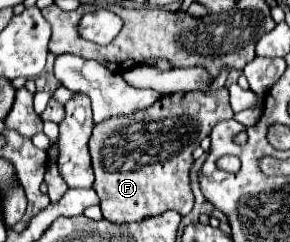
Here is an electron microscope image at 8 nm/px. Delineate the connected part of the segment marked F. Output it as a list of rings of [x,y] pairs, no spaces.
[[[227,88],[217,90],[211,96],[199,92],[177,92],[161,96],[149,110],[141,114],[129,114],[125,118],[109,118],[109,122],[99,122],[93,128],[93,136],[89,142],[93,170],[95,170],[95,192],[101,198],[101,210],[109,222],[137,222],[143,218],[159,216],[165,210],[177,210],[181,216],[187,216],[193,208],[193,192],[189,186],[189,168],[193,164],[193,150],[199,142],[211,132],[211,128],[221,122],[233,118],[233,110],[229,106]]]

